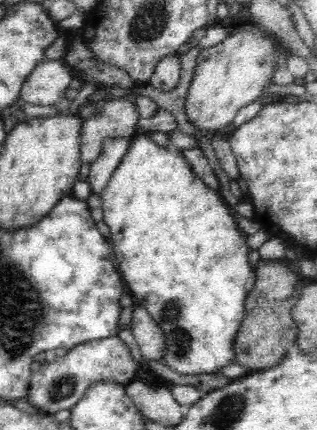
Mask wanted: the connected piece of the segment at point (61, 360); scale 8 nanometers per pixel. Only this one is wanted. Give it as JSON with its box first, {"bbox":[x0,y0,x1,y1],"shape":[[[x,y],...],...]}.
{"bbox":[25,335,136,414],"shape":[[[118,335],[84,342],[68,350],[64,356],[57,357],[56,361],[45,363],[37,372],[32,372],[25,397],[32,406],[36,406],[44,414],[65,411],[82,398],[83,392],[92,382],[114,380],[126,386],[136,380],[136,368],[130,348]]]}

